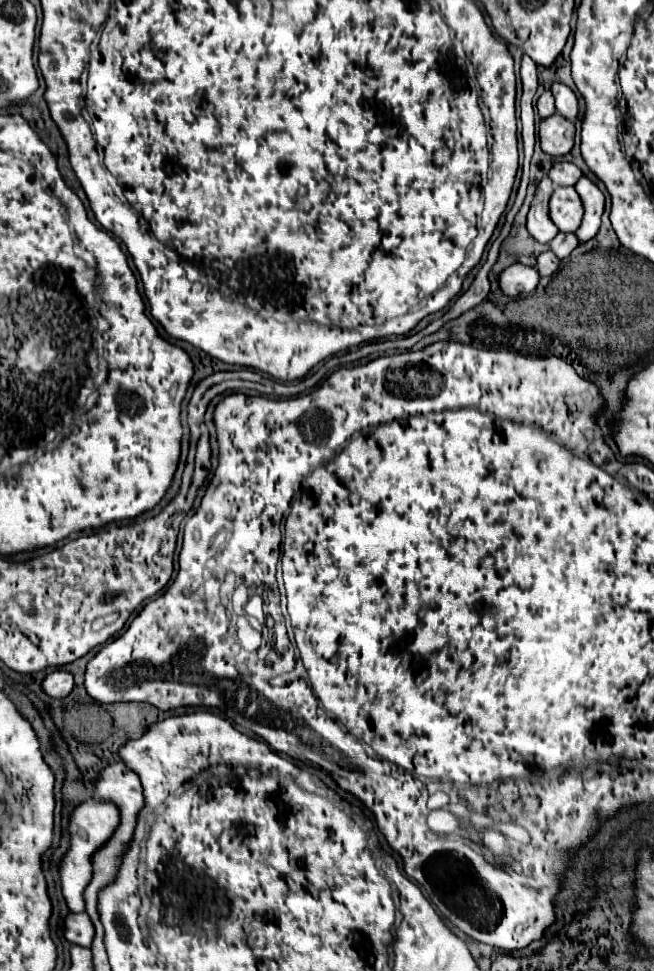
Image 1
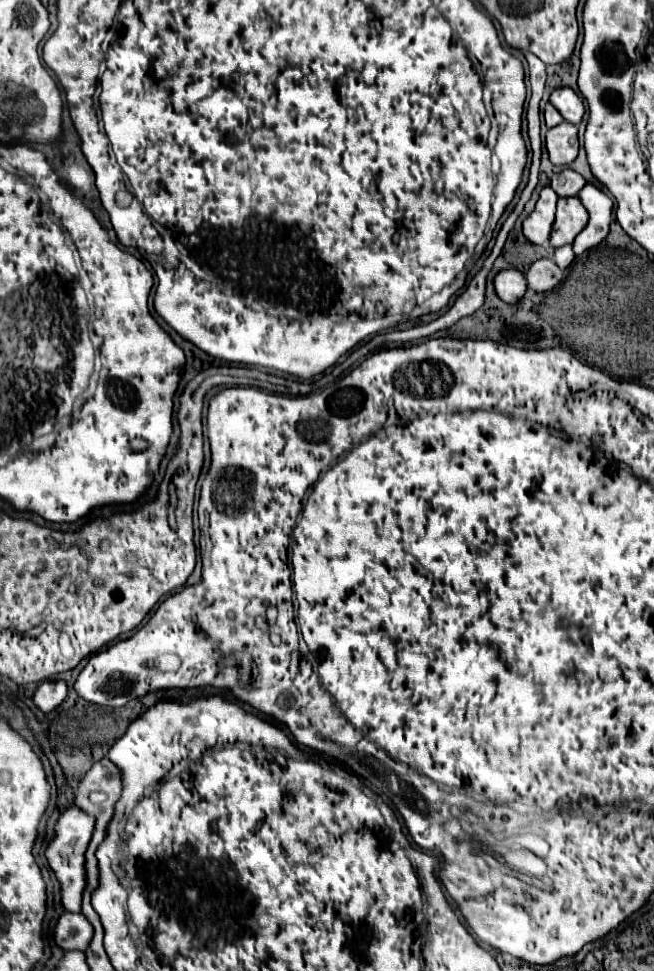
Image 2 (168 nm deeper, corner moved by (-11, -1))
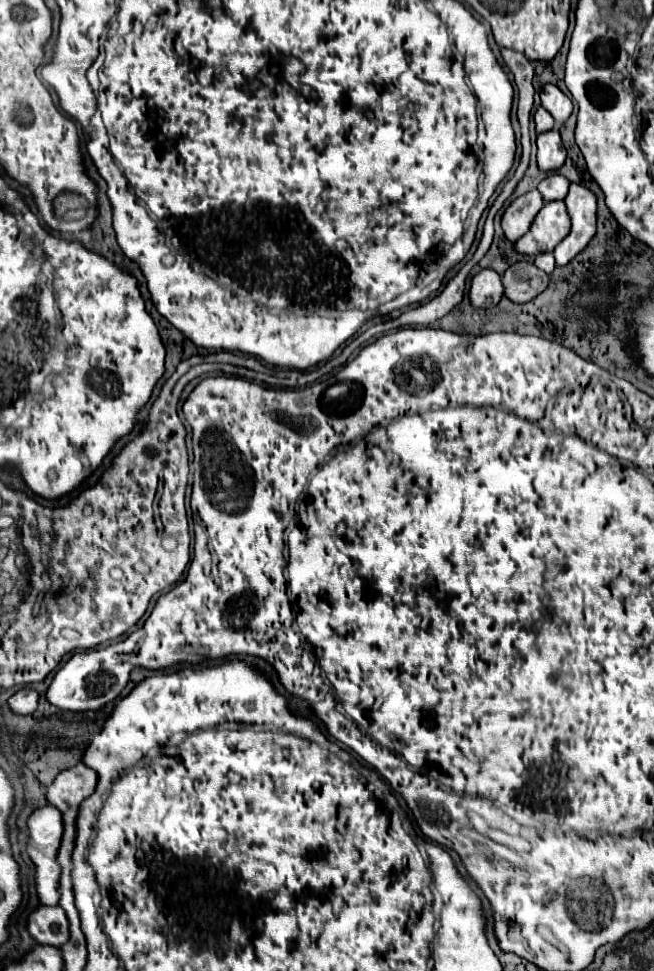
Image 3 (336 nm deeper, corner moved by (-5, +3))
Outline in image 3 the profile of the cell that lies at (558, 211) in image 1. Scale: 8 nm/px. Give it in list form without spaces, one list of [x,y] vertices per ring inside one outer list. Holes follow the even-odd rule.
[[[549,201],[533,221],[533,227],[525,237],[515,243],[515,249],[527,255],[539,255],[553,251],[571,231],[571,219],[565,209],[565,201]]]

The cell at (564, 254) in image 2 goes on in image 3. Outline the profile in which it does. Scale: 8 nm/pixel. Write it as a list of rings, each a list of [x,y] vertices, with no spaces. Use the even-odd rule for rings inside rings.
[[[541,253],[541,255],[535,257],[535,265],[539,269],[543,269],[545,273],[553,273],[553,269],[555,269],[555,257],[551,253]]]

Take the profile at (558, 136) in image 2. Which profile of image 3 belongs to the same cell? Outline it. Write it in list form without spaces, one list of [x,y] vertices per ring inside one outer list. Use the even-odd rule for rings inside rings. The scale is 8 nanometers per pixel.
[[[559,129],[539,133],[537,137],[537,163],[541,171],[557,171],[565,161],[565,147]]]

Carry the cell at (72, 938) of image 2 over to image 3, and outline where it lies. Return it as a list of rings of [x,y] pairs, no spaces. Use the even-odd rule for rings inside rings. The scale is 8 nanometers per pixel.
[[[37,907],[29,915],[29,933],[45,945],[61,947],[69,941],[69,919],[61,907]]]

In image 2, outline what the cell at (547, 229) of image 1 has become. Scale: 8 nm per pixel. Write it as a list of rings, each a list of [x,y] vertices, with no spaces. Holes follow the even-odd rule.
[[[543,187],[533,213],[529,213],[529,217],[523,221],[523,235],[529,243],[547,245],[551,225],[555,221],[555,203],[557,203],[557,199],[559,197],[555,195],[555,191],[551,187]]]

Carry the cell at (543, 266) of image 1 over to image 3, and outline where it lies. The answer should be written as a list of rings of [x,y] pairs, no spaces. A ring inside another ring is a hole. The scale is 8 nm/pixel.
[[[517,261],[503,273],[503,285],[505,297],[509,297],[513,303],[527,303],[547,289],[549,275],[535,263]]]

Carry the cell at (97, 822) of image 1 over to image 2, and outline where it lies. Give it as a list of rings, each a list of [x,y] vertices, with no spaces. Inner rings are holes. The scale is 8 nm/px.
[[[69,807],[61,813],[57,825],[55,825],[55,835],[51,837],[45,857],[49,861],[49,867],[55,871],[55,877],[61,883],[61,903],[65,911],[79,913],[81,911],[81,893],[85,889],[85,849],[91,839],[95,827],[95,819],[77,807]]]

